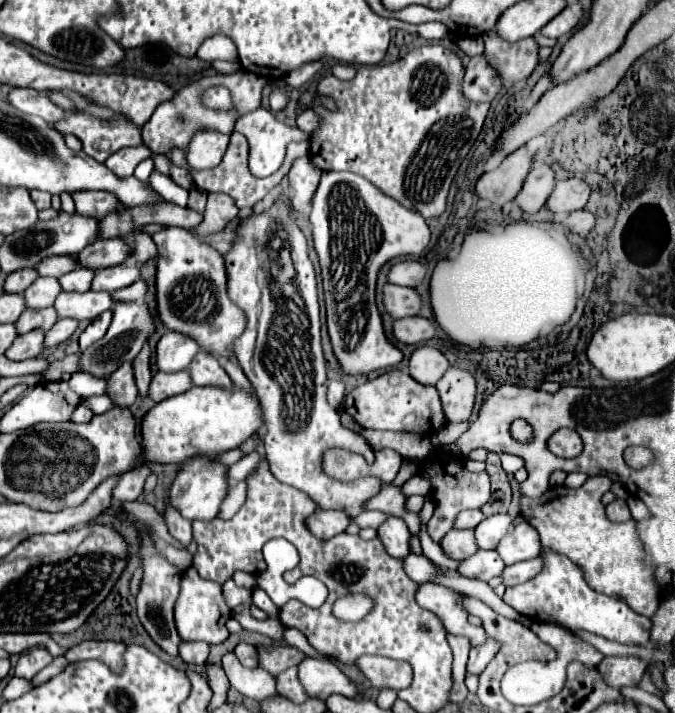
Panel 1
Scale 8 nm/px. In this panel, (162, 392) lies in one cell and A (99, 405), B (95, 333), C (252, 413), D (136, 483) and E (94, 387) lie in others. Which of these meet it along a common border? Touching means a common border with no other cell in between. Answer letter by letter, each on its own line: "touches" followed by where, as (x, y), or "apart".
A: apart
B: apart
C: touches (174, 395)
D: apart
E: apart

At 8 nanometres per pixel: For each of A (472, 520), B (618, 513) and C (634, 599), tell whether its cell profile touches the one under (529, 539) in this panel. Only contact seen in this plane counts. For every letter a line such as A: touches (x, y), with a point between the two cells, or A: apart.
A: apart
B: apart
C: touches (535, 529)

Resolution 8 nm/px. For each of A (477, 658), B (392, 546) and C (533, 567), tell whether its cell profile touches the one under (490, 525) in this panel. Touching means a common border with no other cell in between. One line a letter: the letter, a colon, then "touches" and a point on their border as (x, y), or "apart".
A: apart
B: apart
C: apart

